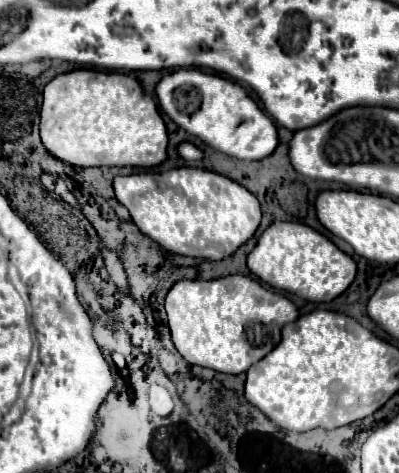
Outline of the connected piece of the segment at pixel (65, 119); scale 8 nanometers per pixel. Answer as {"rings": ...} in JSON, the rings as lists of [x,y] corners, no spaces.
{"rings":[[[76,69],[44,85],[40,137],[60,161],[78,167],[154,167],[166,159],[166,125],[136,77]]]}

